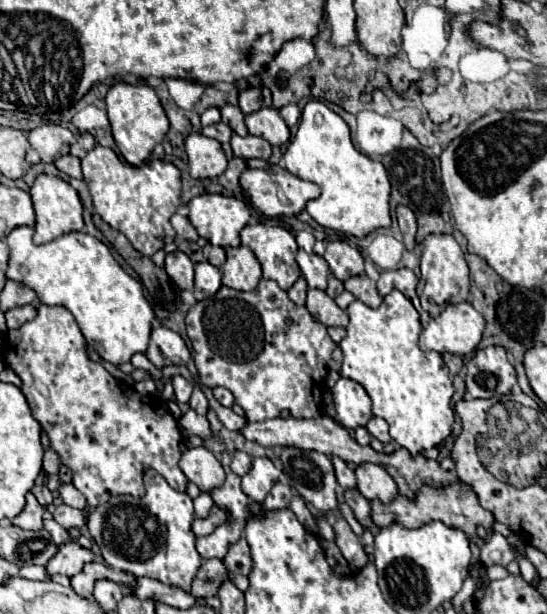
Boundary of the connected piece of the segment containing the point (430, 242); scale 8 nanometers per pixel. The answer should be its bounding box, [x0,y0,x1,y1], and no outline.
[421,234,471,306]

